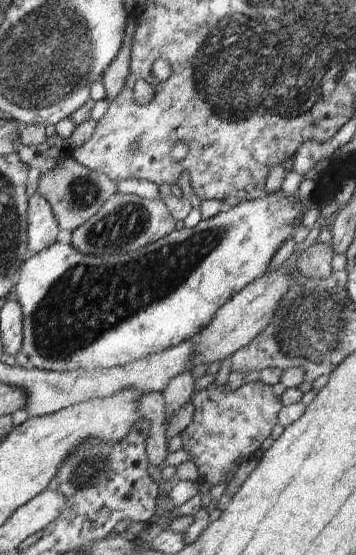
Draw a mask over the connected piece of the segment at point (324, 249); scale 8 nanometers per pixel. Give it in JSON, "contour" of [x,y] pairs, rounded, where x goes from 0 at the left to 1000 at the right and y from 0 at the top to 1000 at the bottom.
{"contour":[[[885,436],[826,468],[826,477],[865,503],[916,503],[933,495],[930,472],[938,459],[930,440]]]}

